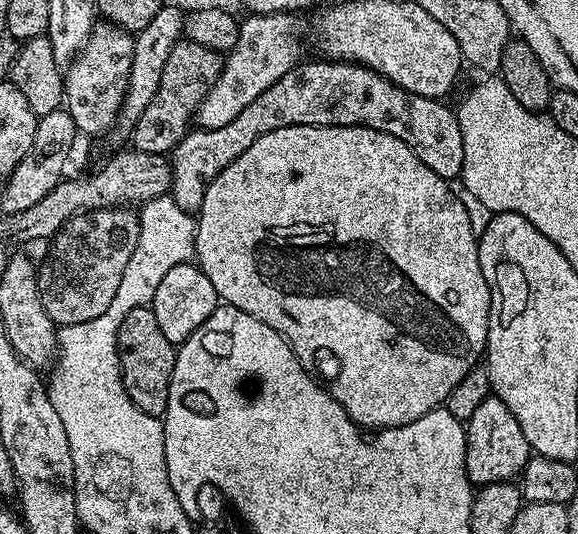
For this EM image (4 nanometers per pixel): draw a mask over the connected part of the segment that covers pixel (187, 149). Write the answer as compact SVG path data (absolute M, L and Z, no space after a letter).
M322 59L323 61L307 61L290 69L273 87L261 91L237 119L225 123L225 127L216 129L192 128L177 143L177 147L169 154L171 162L171 192L169 194L177 207L185 212L194 214L201 207L201 199L209 187L209 183L217 174L223 173L241 151L249 151L261 135L269 135L269 131L277 131L281 127L290 125L364 125L377 131L385 131L385 135L393 135L401 139L429 167L429 171L437 171L437 175L448 179L458 178L463 172L463 160L465 159L465 143L461 139L461 127L454 108L451 109L442 100L426 97L425 95L413 95L405 91L400 85L395 85L389 79L385 79L377 71L367 69L364 65L356 65L354 61L340 61L338 59Z

